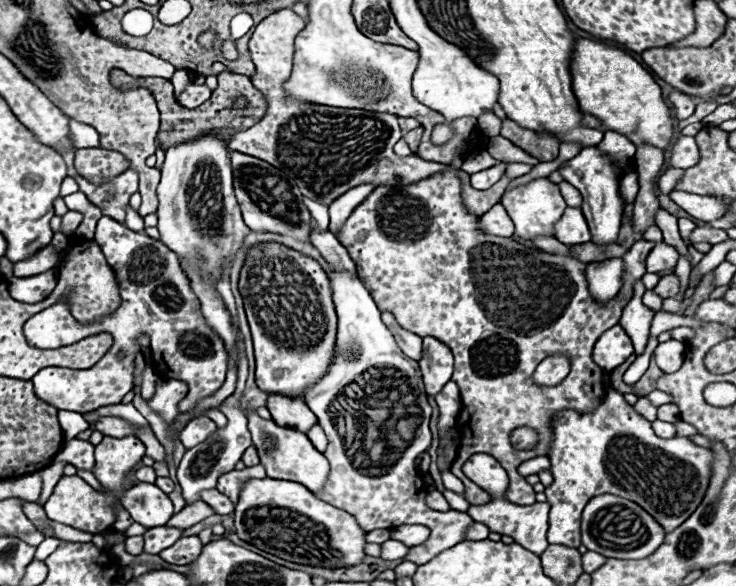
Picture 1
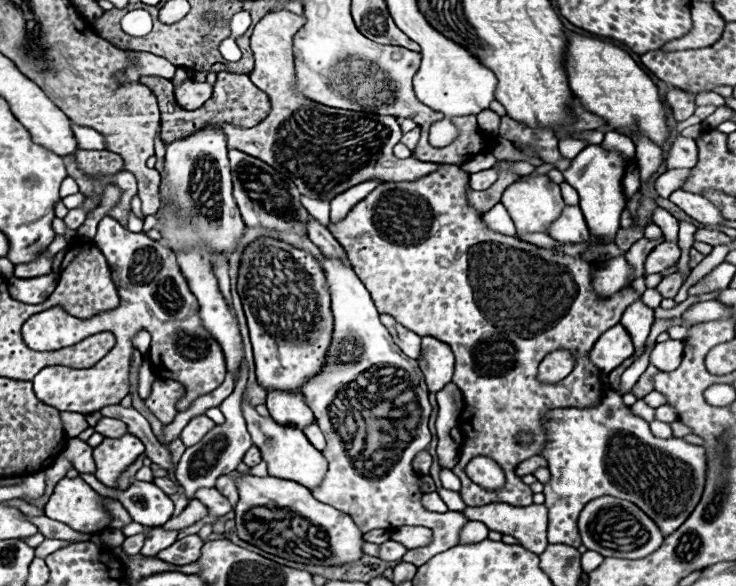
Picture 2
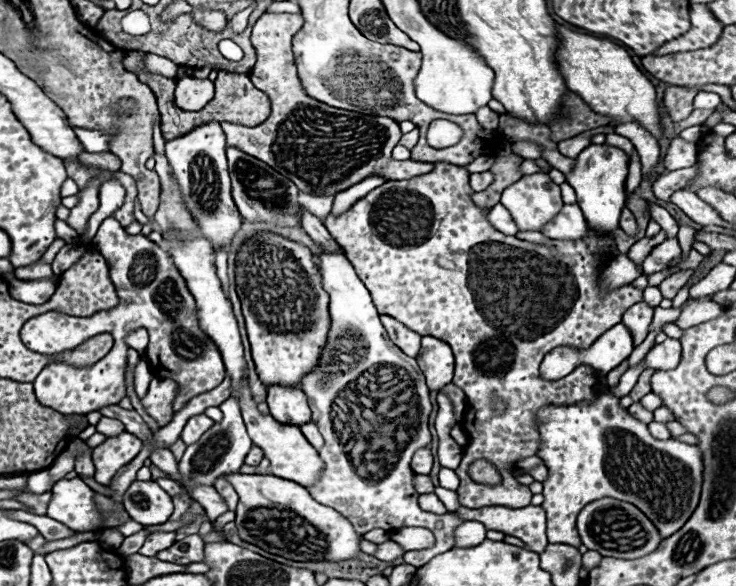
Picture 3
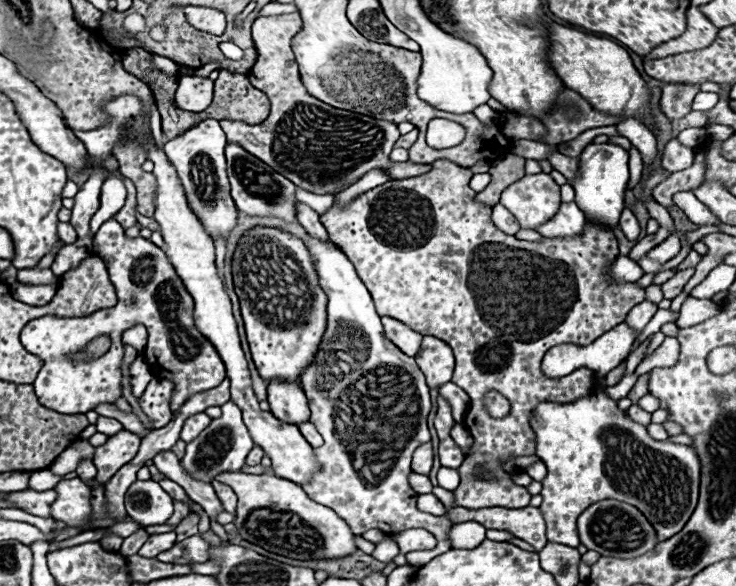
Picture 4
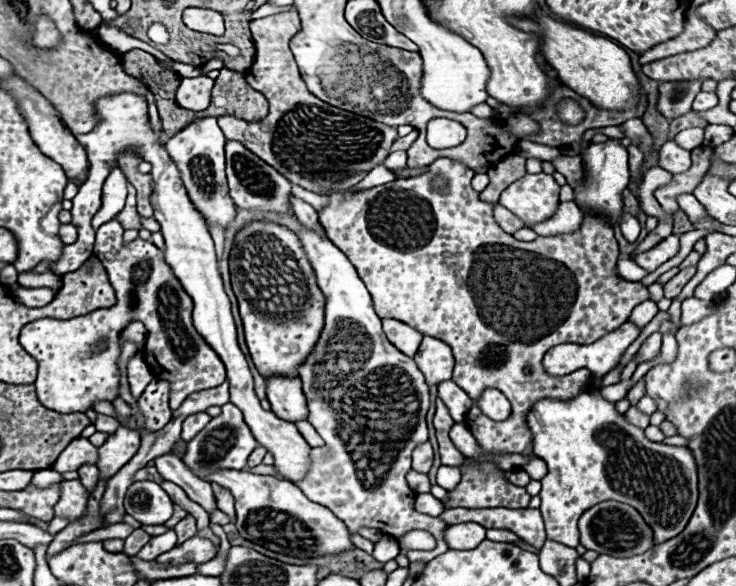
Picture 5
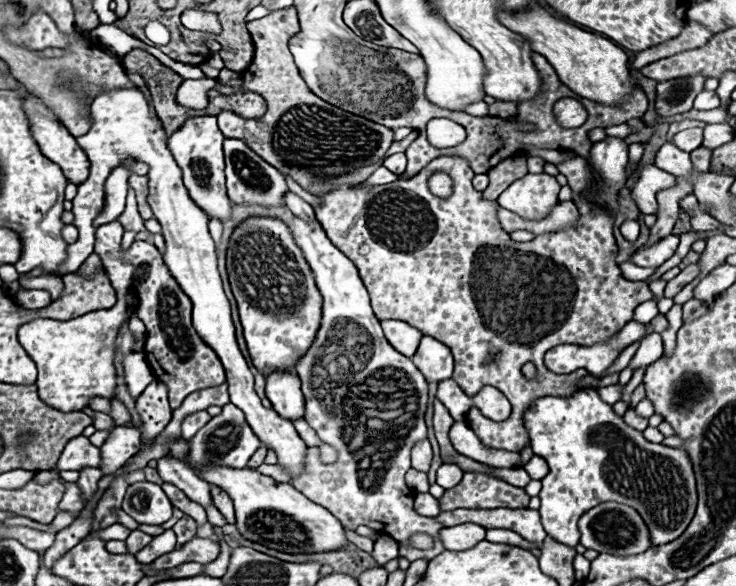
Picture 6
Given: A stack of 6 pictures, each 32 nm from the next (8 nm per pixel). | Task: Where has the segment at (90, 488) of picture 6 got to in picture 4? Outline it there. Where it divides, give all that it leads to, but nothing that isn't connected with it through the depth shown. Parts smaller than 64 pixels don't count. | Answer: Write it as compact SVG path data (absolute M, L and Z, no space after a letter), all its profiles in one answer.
M82 460L82 462L78 464L78 468L76 468L76 474L88 484L90 480L96 478L96 468L94 468L94 464L92 464L90 460Z

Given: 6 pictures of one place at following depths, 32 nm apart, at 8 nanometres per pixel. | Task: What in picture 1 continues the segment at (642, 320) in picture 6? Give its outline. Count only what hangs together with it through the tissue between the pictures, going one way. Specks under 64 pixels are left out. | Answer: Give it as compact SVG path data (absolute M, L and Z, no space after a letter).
M640 280L640 282L636 282L634 296L632 296L632 300L624 306L624 312L622 312L622 318L620 318L620 324L622 324L622 328L626 330L626 334L632 338L634 352L636 352L638 356L644 354L646 340L648 340L650 320L652 320L652 316L654 316L654 312L648 310L648 308L642 304L642 294L644 294L644 284L642 284L642 280Z

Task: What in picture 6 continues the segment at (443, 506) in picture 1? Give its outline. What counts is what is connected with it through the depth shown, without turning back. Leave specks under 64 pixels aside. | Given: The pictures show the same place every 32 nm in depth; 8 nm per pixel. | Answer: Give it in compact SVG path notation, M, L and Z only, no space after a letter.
M420 492L414 498L414 510L418 514L422 514L422 516L432 516L434 518L436 514L440 514L440 504L438 504L438 500L432 494Z

